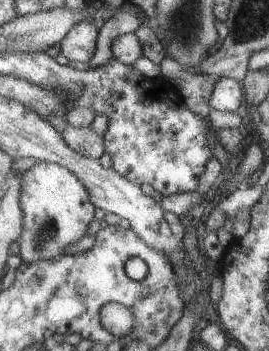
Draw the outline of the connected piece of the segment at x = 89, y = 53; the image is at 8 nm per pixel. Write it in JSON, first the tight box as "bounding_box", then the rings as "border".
{"bounding_box":[62,20,102,62],"border":[[[83,20],[77,24],[73,30],[65,37],[62,42],[62,53],[73,62],[91,62],[98,51],[99,37],[102,35],[102,30],[97,30],[97,26],[92,20]]]}

